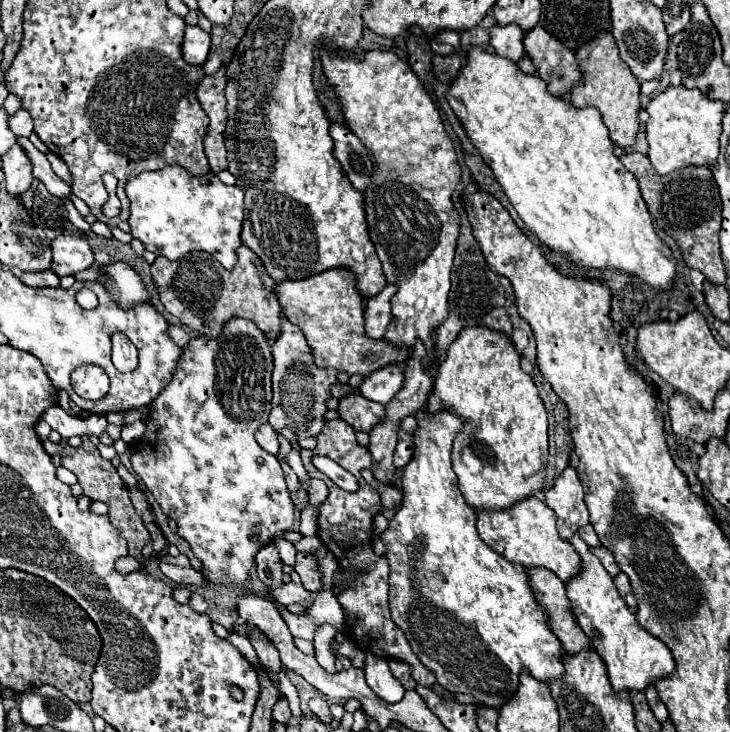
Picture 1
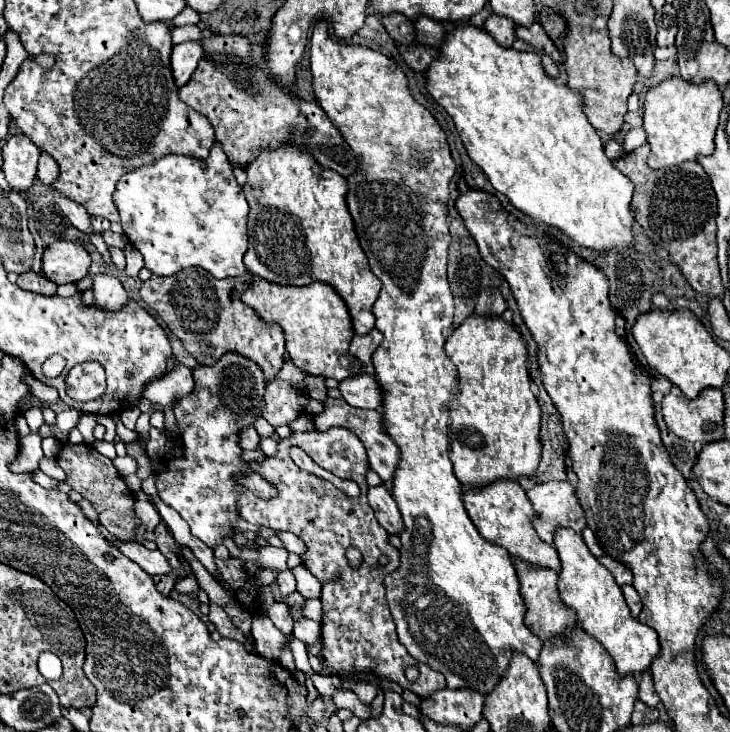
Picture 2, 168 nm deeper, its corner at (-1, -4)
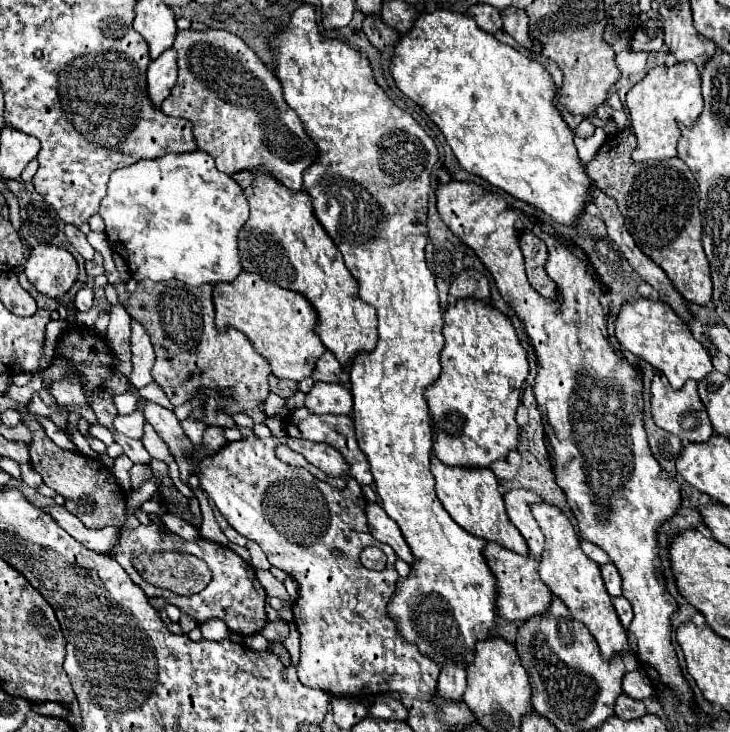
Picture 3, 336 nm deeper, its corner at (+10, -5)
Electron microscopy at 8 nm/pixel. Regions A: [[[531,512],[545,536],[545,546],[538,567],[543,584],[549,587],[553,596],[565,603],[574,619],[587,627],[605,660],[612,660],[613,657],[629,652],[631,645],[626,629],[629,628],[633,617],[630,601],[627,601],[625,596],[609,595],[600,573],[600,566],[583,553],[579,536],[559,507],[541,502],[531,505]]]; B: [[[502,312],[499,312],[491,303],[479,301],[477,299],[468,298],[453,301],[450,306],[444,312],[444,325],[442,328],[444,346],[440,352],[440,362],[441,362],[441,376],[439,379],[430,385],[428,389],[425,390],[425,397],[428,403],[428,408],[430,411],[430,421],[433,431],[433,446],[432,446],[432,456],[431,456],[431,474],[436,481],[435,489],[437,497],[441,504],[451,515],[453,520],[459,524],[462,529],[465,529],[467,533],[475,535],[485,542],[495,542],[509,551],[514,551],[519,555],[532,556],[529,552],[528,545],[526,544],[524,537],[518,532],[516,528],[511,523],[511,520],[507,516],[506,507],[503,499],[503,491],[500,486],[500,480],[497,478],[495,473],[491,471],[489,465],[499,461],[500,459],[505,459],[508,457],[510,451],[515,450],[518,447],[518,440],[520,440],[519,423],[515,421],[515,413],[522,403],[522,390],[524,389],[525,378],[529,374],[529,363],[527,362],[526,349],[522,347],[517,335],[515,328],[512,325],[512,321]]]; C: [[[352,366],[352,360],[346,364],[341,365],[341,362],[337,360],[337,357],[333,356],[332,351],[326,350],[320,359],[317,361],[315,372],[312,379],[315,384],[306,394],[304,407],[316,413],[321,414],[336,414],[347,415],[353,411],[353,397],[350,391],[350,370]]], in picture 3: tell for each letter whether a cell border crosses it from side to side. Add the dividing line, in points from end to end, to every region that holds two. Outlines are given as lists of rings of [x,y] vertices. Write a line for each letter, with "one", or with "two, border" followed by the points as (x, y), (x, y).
A: two, border (612, 597), (611, 601), (617, 619), (626, 628)
B: two, border (432, 456), (436, 456), (449, 466), (488, 468)
C: two, border (315, 382), (330, 381), (349, 386)

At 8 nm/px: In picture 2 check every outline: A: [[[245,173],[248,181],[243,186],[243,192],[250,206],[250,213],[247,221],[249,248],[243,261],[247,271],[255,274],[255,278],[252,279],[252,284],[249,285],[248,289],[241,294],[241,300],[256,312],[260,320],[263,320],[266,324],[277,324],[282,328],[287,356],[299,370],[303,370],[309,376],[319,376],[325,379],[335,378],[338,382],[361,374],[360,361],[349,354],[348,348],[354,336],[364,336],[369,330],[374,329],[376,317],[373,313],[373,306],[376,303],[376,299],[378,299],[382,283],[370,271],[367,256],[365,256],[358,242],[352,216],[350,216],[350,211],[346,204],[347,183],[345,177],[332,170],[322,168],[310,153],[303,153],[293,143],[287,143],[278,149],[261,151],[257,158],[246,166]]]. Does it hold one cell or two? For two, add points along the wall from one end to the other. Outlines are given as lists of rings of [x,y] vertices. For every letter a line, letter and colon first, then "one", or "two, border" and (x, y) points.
A: two, border (255, 276), (275, 283), (299, 286), (313, 281), (324, 281), (345, 304), (355, 335)

